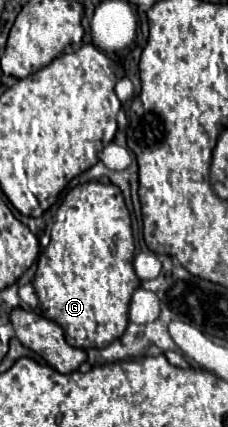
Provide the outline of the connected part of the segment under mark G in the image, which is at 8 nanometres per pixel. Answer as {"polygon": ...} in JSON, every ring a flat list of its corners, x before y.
{"polygon":[[87,182,67,192,55,216,51,242,42,249,37,259,33,288,39,296,41,314,49,320,55,320,63,328,65,340,71,346,83,348,83,350,105,348,125,332,129,322,127,318,129,302,133,292,141,284,133,268,134,250,129,210,125,206,121,190,115,184]]}

